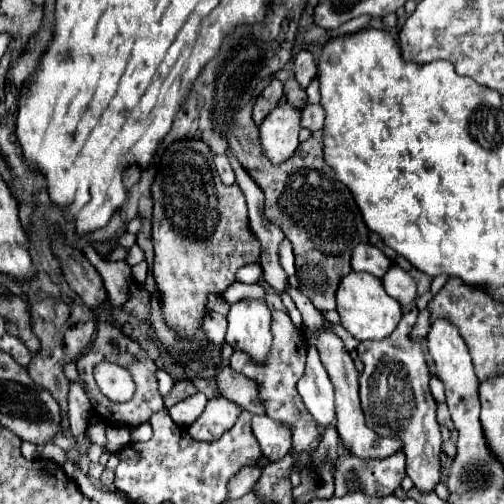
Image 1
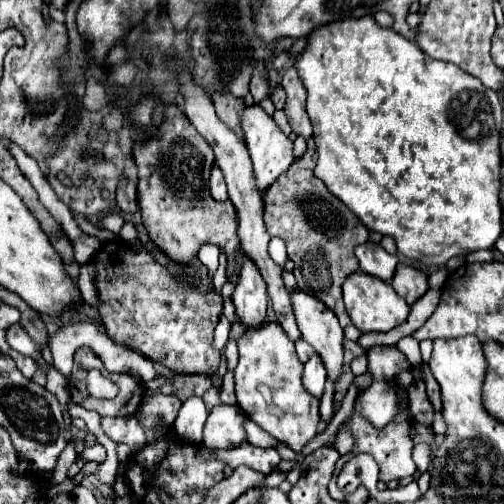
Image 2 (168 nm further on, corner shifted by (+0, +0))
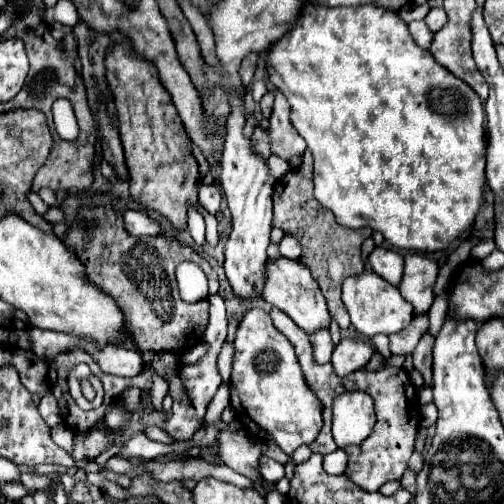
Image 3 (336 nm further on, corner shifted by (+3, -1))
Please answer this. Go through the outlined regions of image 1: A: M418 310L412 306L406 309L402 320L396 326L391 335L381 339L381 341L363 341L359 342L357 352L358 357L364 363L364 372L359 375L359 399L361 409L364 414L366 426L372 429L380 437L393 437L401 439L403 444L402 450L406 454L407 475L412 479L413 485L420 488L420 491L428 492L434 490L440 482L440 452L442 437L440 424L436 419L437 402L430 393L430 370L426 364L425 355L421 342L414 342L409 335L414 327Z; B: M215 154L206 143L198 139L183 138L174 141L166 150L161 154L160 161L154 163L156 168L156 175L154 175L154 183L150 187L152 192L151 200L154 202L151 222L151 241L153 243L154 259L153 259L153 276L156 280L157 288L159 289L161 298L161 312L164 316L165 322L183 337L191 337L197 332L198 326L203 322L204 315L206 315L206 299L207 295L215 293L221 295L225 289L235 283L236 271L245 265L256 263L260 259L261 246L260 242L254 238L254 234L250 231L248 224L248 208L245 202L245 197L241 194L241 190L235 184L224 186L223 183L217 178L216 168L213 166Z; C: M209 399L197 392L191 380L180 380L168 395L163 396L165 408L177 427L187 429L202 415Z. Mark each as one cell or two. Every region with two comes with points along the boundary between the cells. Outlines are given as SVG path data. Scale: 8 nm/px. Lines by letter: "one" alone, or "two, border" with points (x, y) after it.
A: one
B: one
C: two, border (196, 392), (182, 400), (168, 408)

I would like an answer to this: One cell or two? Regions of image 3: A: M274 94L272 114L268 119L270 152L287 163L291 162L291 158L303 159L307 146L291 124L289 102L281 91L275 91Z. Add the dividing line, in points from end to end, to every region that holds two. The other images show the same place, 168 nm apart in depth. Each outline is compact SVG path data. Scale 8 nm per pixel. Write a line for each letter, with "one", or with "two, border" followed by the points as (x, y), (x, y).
A: one

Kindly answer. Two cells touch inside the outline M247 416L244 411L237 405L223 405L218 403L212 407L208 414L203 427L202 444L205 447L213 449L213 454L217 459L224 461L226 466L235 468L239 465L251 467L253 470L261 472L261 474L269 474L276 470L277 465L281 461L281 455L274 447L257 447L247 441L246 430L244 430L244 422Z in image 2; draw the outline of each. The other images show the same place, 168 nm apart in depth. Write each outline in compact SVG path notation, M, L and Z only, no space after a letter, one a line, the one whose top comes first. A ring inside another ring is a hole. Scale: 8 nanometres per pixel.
M218 403L218 405L212 407L205 421L202 444L213 450L232 450L232 448L242 444L243 441L247 441L246 430L244 430L246 419L247 416L244 411L237 405Z
M243 441L242 444L232 450L213 450L217 459L224 461L226 466L235 468L239 465L251 467L261 474L269 474L276 470L281 461L281 455L274 447L257 447Z

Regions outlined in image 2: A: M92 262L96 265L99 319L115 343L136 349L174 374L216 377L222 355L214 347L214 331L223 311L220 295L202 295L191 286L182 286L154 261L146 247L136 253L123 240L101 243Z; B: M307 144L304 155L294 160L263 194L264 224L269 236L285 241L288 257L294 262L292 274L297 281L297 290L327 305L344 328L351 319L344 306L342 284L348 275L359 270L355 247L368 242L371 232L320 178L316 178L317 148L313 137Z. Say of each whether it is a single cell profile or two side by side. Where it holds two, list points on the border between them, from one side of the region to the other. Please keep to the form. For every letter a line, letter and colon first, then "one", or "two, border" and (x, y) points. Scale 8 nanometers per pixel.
A: one
B: one

